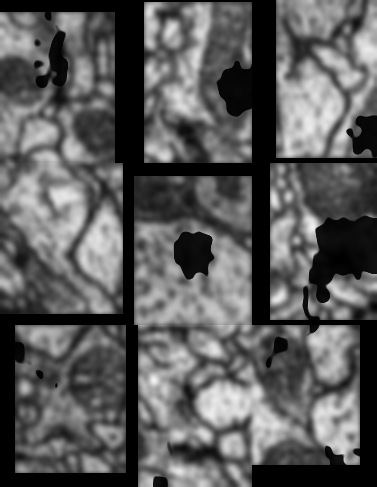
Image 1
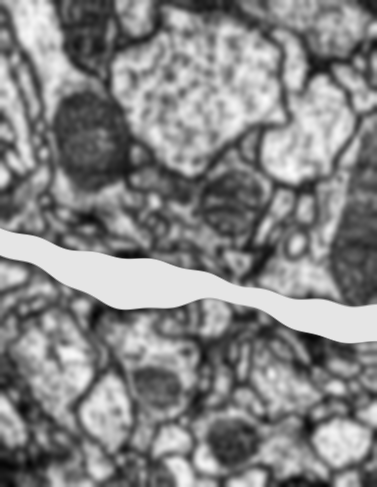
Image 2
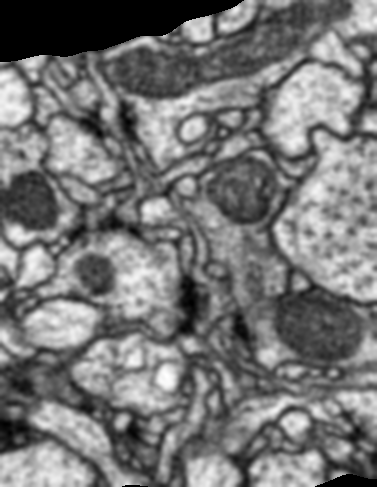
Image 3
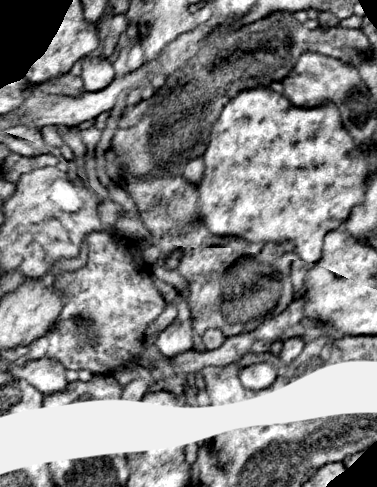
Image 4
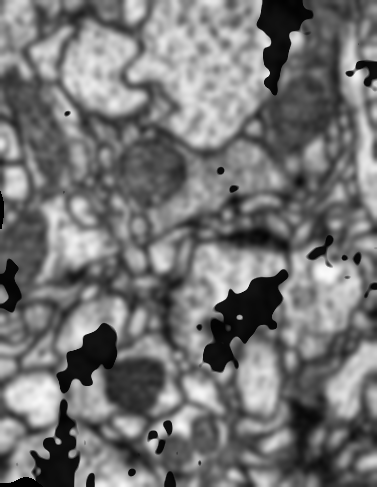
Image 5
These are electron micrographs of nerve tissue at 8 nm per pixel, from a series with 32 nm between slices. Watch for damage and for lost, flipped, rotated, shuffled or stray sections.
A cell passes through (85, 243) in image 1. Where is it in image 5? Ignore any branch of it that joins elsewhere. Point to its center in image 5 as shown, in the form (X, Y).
(257, 380)

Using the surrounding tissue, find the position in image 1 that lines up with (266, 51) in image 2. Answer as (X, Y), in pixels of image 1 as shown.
(240, 256)

